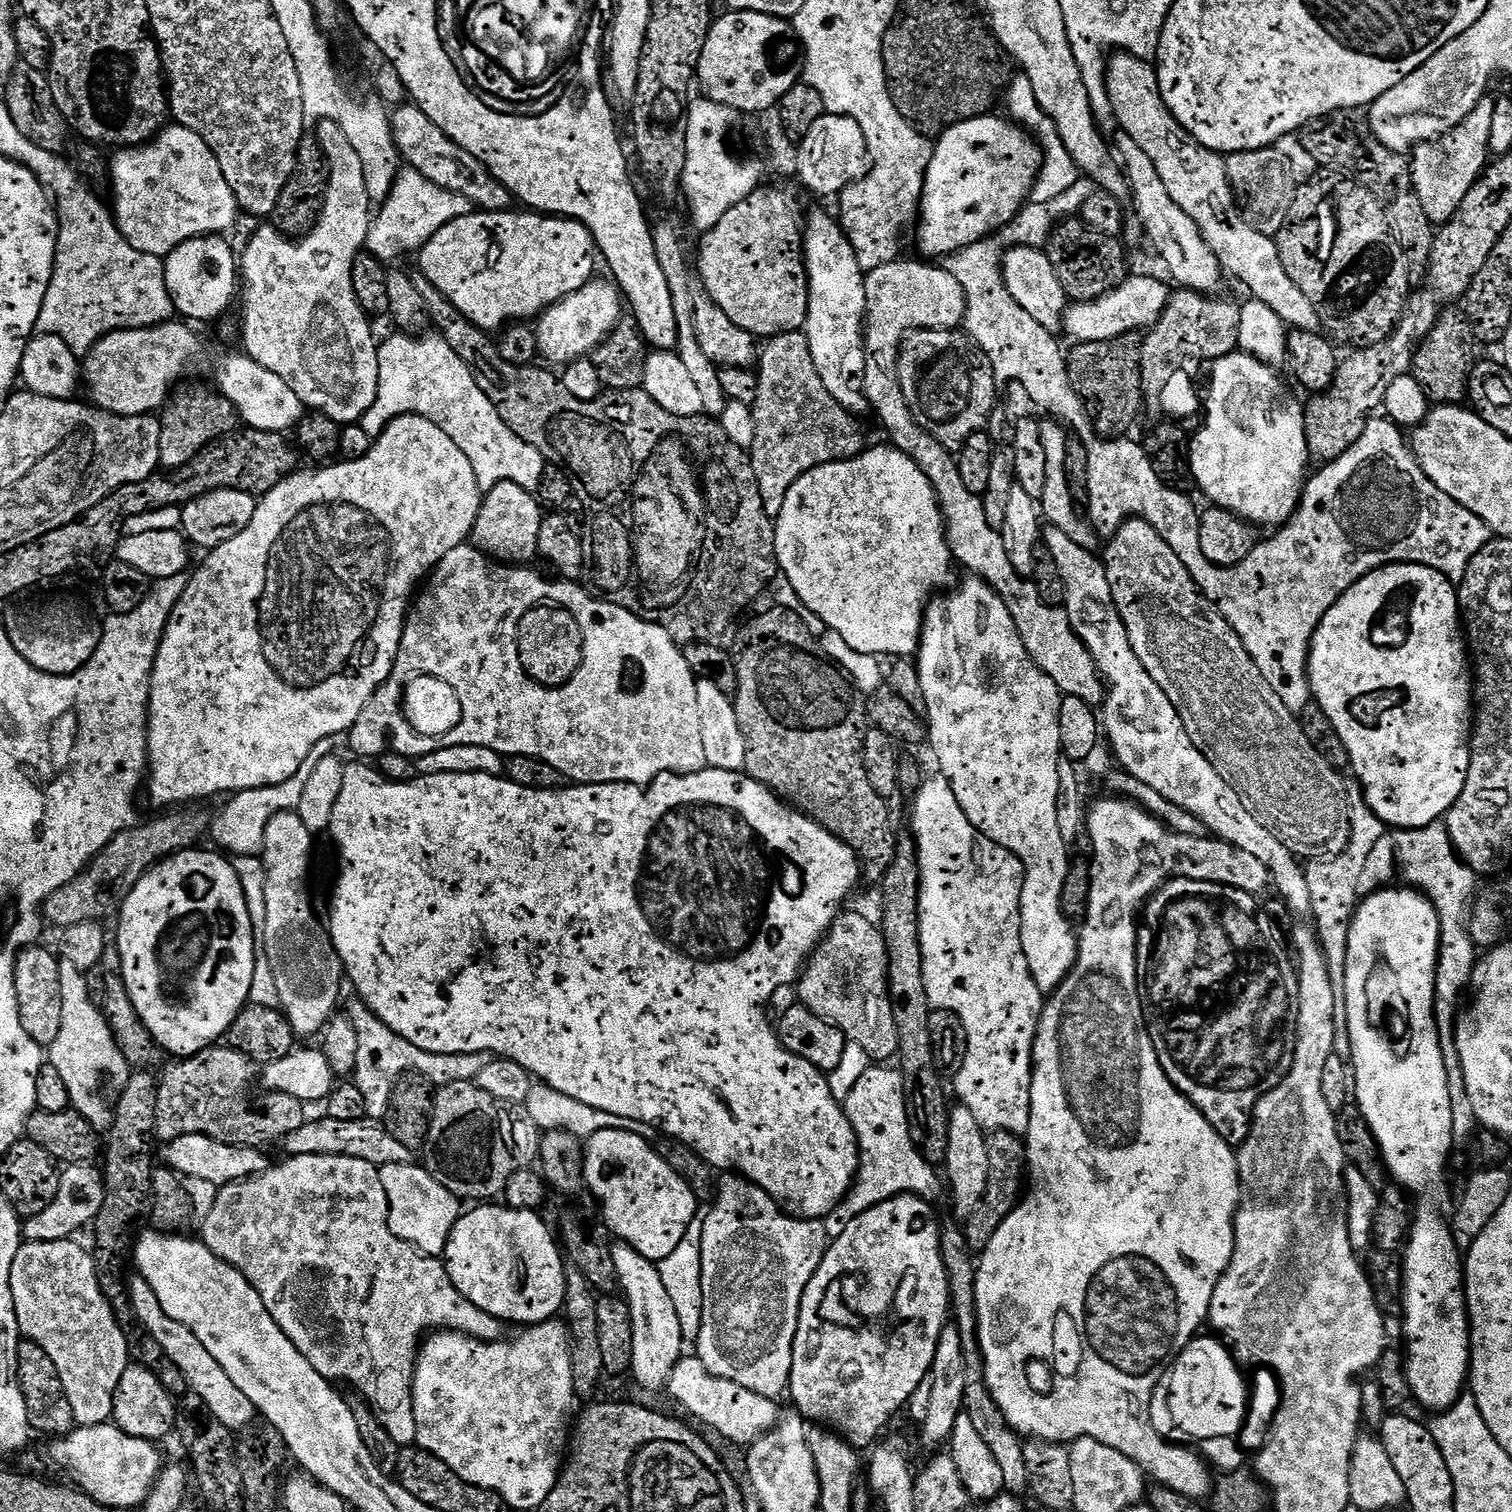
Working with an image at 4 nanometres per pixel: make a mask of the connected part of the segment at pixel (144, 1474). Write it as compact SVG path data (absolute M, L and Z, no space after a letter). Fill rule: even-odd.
M115 1423L77 1427L53 1439L48 1456L69 1476L71 1483L89 1501L113 1504L116 1508L139 1509L160 1477L162 1461L155 1443L126 1434ZM92 1499L92 1500L91 1500Z

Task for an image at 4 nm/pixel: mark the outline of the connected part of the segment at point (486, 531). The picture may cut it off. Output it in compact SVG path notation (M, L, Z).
M502 482L494 490L485 493L480 506L479 515L475 522L472 533L473 545L479 548L485 555L494 560L507 564L526 564L532 556L537 555L538 533L541 529L541 522L544 512L537 497L512 482Z

